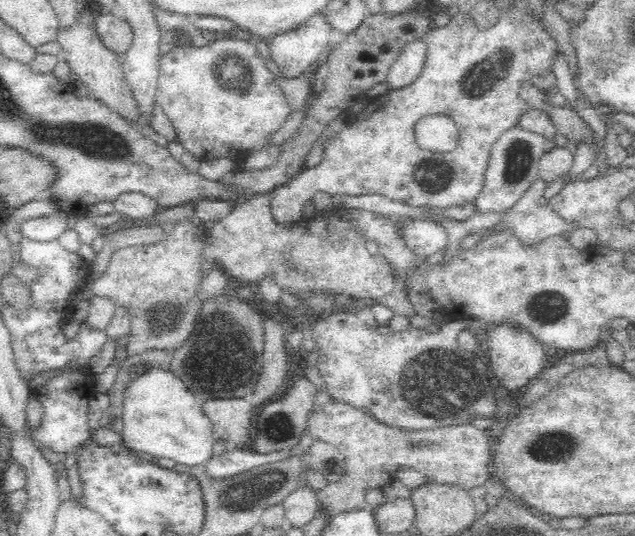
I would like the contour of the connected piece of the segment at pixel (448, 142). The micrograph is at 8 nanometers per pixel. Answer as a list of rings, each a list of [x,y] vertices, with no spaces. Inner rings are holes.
[[[426,116],[416,122],[416,144],[420,150],[448,154],[458,148],[460,132],[448,116]]]

